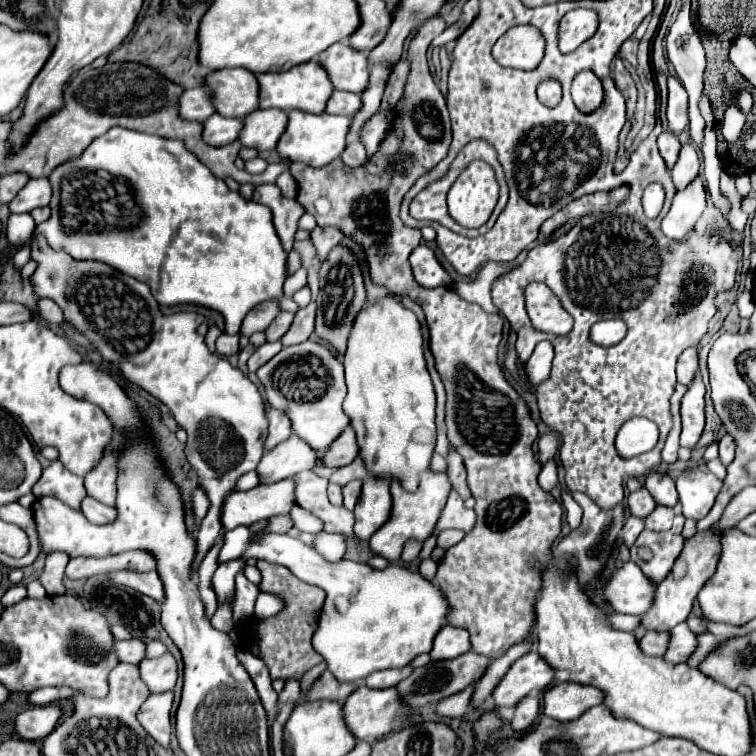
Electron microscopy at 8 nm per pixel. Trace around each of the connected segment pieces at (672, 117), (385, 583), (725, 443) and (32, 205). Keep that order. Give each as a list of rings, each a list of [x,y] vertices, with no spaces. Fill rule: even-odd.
[[[668,77],[668,129],[676,135],[686,127],[688,123],[688,95],[678,77]]]
[[[248,527],[224,533],[218,563],[256,557],[286,565],[298,579],[326,591],[312,647],[324,657],[328,671],[338,681],[364,685],[364,679],[374,671],[408,665],[414,655],[430,651],[432,639],[442,627],[446,601],[442,599],[440,589],[402,563],[390,563],[386,569],[376,571],[358,561],[326,561],[322,555],[314,553],[310,545],[292,539],[290,535],[258,535]]]
[[[724,435],[720,441],[718,441],[718,447],[720,447],[720,461],[724,465],[730,465],[732,459],[734,459],[734,439],[730,435]]]
[[[30,179],[20,193],[10,201],[10,213],[30,213],[32,209],[46,207],[50,203],[52,189],[48,179]]]

